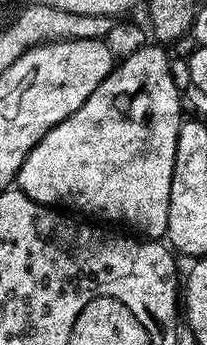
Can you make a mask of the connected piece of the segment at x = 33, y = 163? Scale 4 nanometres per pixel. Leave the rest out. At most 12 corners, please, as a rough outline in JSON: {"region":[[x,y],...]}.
{"region":[[119,59],[26,155],[41,204],[165,237],[182,100]]}

